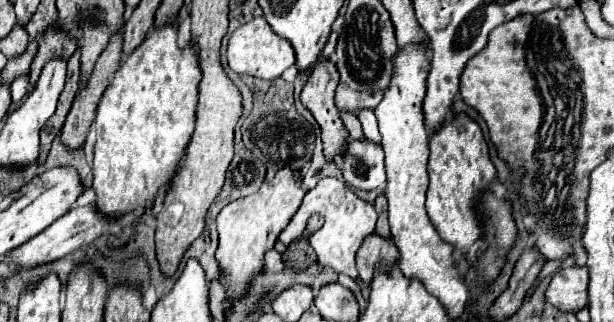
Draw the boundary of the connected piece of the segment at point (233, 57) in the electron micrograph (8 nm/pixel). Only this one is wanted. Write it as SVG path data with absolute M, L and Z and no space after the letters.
M260 16L242 24L236 32L232 32L232 36L228 38L226 58L228 58L228 66L236 74L250 74L262 80L274 80L294 64L294 50L290 48L290 42L274 34L270 24Z

